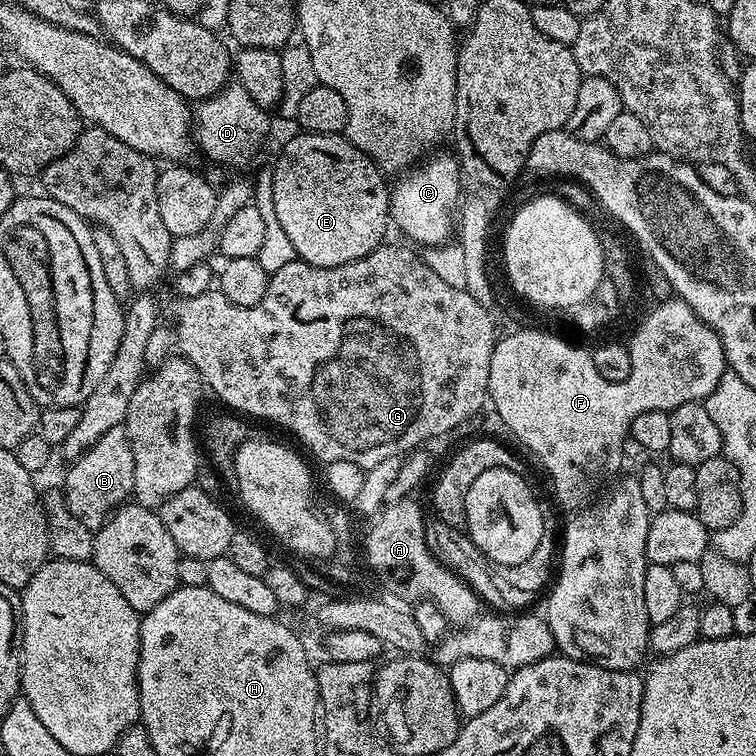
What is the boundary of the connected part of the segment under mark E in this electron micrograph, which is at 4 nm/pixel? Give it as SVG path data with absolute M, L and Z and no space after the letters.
M301 131L288 140L272 168L274 174L274 214L282 222L282 230L290 237L297 257L308 264L333 268L354 262L385 243L390 229L388 210L389 185L384 185L385 173L371 158L348 141L347 135L314 134Z

